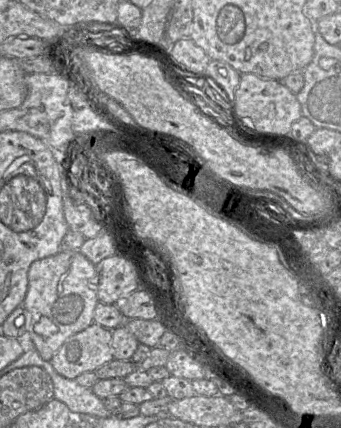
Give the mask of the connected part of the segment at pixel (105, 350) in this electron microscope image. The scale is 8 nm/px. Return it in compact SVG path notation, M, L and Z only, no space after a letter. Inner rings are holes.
M93 322L70 336L53 355L51 364L62 376L75 379L113 360L112 330Z

